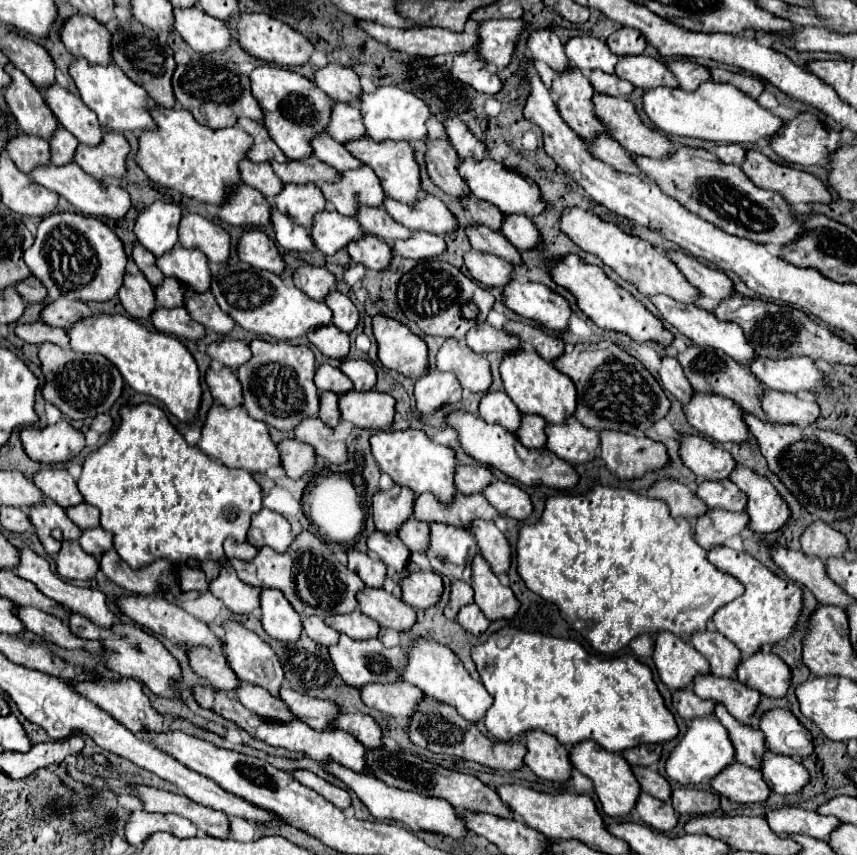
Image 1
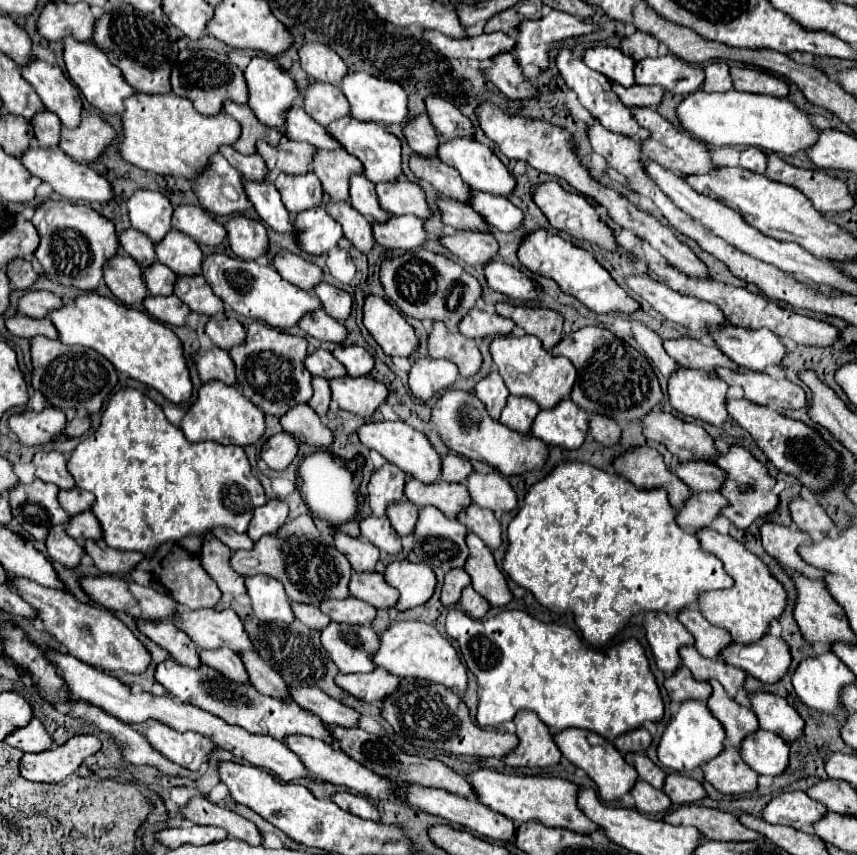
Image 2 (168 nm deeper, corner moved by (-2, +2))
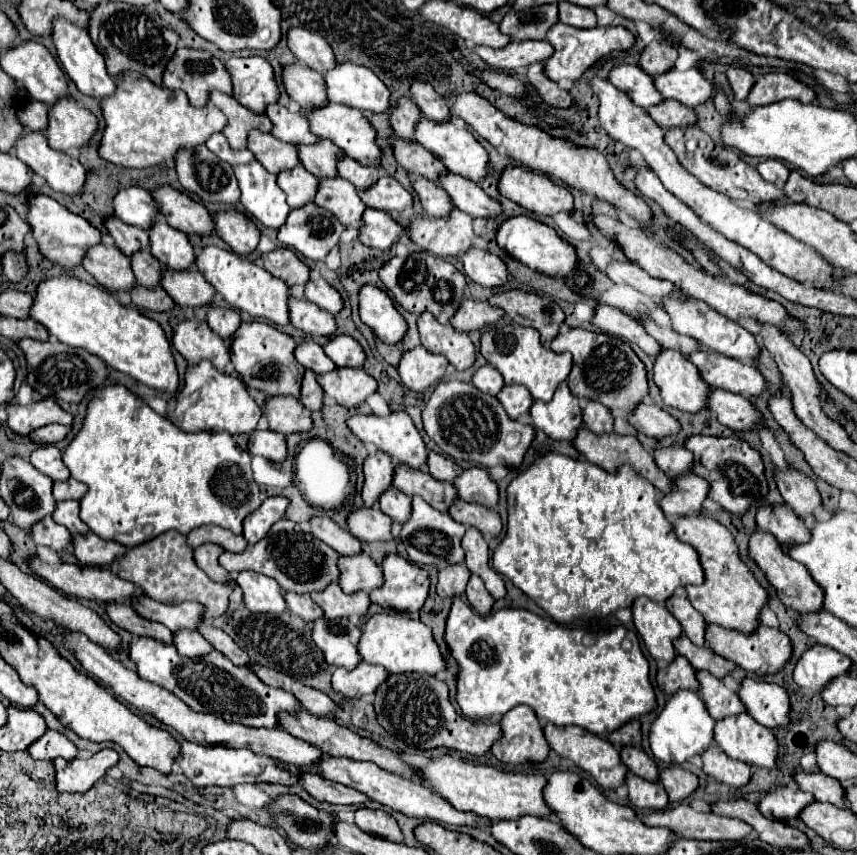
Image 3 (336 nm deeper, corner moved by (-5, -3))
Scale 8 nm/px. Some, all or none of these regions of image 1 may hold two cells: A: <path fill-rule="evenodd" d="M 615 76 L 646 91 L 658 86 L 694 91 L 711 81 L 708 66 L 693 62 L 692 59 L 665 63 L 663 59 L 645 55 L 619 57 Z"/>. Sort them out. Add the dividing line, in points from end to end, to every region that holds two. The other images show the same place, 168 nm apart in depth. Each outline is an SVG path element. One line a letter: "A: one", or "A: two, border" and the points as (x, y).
A: two, border (667, 63), (667, 68), (677, 79), (681, 88)

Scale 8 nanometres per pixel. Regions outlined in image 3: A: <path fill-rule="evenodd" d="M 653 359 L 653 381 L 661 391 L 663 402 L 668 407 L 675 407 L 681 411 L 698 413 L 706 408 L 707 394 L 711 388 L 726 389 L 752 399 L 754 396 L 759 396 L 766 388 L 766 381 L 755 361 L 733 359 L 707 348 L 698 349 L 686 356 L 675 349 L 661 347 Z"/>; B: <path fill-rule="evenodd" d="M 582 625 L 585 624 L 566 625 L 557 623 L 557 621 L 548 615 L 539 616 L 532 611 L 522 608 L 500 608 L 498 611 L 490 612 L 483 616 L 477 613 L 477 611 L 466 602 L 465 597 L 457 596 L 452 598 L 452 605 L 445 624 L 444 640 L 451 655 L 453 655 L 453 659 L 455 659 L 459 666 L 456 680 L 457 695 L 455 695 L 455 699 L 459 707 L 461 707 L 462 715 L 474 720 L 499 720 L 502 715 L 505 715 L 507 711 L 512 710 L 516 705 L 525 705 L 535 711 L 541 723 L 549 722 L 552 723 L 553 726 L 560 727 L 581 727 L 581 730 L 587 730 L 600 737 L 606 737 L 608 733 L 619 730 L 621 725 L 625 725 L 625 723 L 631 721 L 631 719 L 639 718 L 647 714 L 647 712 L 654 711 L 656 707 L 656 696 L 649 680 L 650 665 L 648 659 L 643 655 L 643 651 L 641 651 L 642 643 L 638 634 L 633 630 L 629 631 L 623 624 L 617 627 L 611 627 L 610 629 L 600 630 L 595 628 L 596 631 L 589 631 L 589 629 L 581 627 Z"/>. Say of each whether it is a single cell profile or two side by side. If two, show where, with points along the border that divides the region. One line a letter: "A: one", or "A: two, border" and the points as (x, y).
A: two, border (688, 356), (687, 358), (697, 369), (700, 378), (711, 387)
B: one

